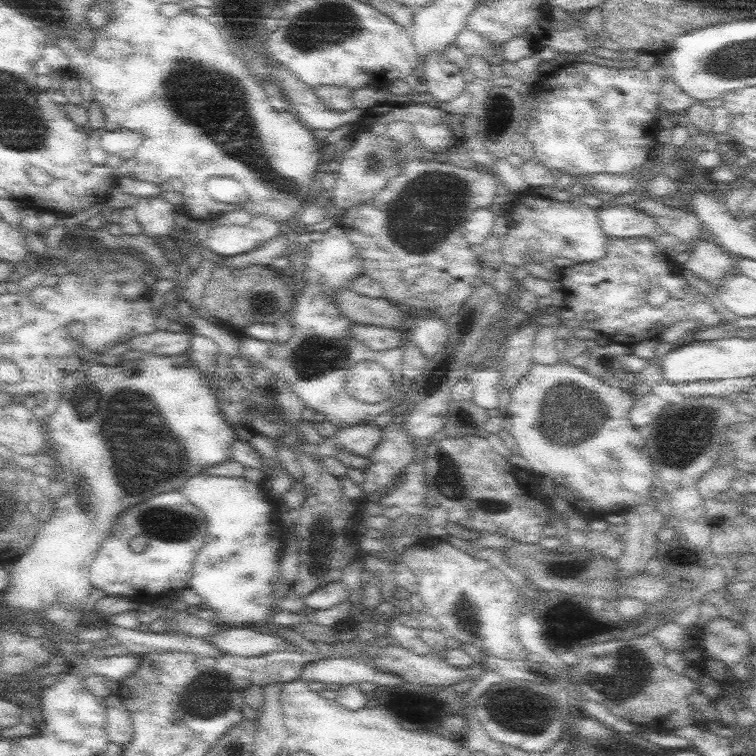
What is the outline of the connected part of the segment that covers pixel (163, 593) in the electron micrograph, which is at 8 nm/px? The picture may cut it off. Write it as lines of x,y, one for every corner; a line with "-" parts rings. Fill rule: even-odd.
179,491
164,492
124,510
112,526
112,533
100,545
100,552
90,565
90,583
95,588
100,588
106,596
127,597
134,603
150,603
159,598
166,597
172,591
186,590
191,582
192,567
198,551
206,539
207,523
204,514
194,507
-
136,536
146,536
150,542
146,544
143,552
135,552
130,546
130,540

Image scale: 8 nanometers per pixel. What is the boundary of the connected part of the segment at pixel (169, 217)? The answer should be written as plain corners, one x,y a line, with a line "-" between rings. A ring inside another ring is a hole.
162,192
156,197
138,197
134,210
142,234
146,236
168,236
175,233
176,206
164,197

